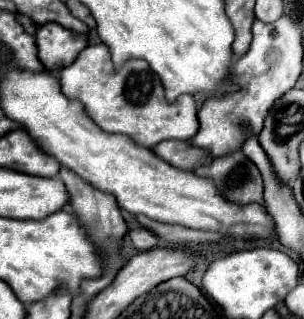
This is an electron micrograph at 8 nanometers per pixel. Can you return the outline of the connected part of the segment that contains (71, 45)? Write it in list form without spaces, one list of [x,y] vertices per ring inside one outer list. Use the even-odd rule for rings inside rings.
[[[46,23],[36,33],[38,59],[46,71],[58,73],[60,69],[74,63],[78,53],[88,45],[86,35],[74,35],[56,23]]]

